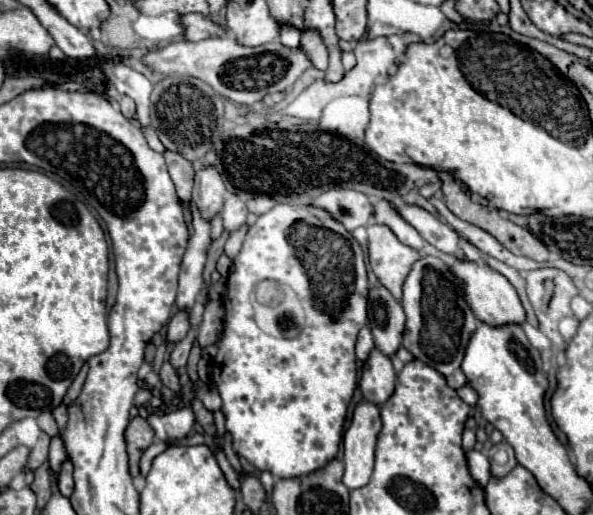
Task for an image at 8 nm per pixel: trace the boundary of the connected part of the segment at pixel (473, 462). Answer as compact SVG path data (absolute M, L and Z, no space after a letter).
M472 450L472 452L466 454L466 462L468 462L468 470L470 470L472 478L480 486L486 486L488 480L490 480L490 462L488 462L486 454Z

